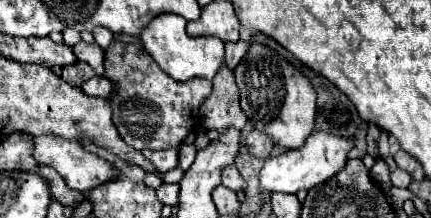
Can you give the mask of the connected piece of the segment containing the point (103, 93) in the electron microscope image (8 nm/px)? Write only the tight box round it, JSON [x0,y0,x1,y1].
[81,75,113,99]

